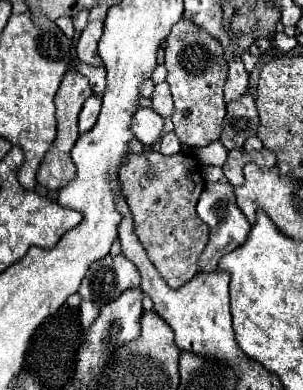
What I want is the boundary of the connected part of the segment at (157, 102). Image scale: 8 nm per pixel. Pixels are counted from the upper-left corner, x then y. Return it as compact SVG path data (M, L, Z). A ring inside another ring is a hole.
M168 82L156 84L154 96L152 96L152 108L154 108L162 118L168 118L168 116L174 112L172 94L170 94L170 88L168 88Z

